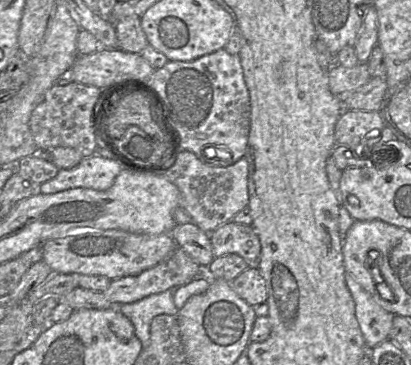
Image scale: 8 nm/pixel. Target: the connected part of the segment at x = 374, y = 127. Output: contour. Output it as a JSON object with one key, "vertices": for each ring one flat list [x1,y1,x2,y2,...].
{"vertices":[[344,109,335,126,336,145,345,145,358,152,378,140,384,126,379,111]]}

